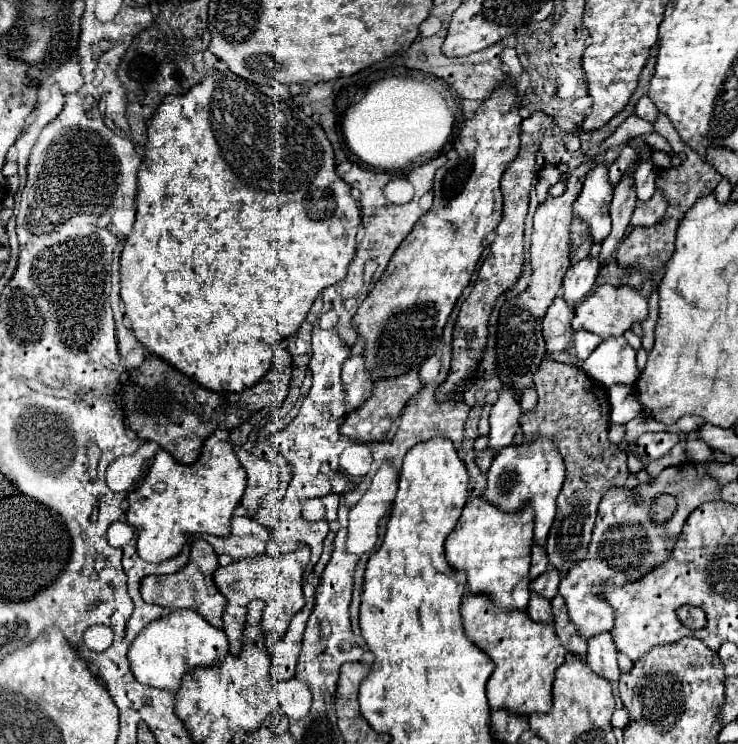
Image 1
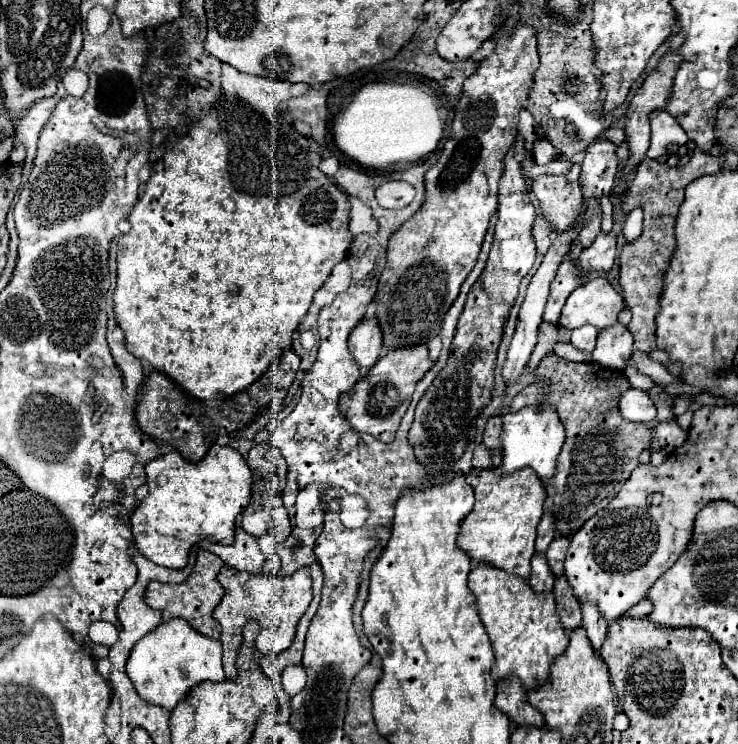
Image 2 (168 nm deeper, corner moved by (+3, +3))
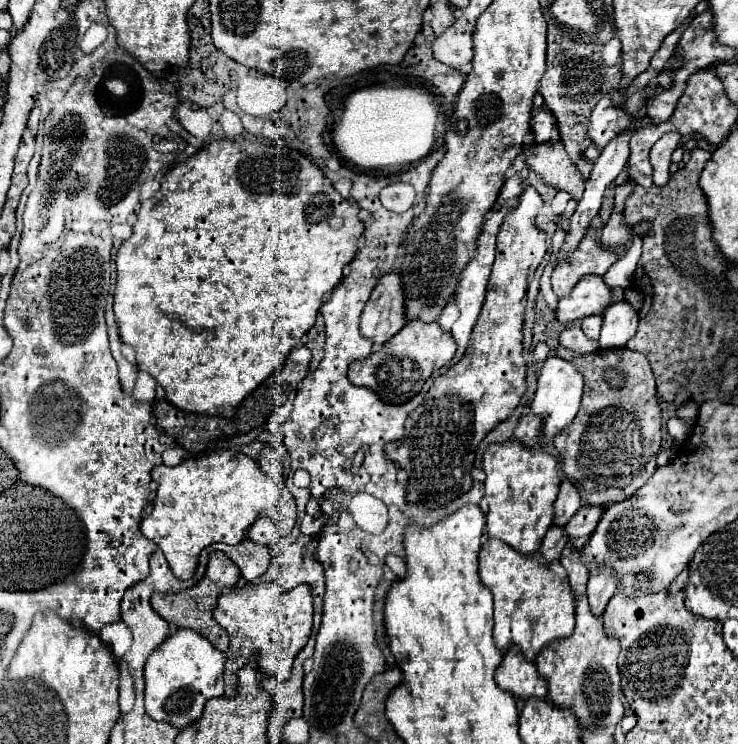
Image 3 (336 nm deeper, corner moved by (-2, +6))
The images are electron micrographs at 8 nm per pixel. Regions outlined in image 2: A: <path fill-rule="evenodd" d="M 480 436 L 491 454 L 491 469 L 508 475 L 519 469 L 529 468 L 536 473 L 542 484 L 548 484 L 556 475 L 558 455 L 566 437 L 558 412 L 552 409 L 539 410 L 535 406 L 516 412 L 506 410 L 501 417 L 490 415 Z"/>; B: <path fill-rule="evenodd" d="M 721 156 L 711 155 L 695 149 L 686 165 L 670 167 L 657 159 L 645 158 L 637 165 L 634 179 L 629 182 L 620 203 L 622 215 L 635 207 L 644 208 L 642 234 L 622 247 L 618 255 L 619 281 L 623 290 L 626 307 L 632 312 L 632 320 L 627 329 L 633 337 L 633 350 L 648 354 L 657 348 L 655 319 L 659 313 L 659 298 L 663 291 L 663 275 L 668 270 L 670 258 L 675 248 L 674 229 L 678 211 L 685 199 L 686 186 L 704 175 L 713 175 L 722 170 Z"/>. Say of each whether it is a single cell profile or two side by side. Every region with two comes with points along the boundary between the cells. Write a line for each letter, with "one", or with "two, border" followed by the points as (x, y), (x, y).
A: two, border (501, 417), (502, 421), (498, 433), (501, 458), (497, 470)
B: one

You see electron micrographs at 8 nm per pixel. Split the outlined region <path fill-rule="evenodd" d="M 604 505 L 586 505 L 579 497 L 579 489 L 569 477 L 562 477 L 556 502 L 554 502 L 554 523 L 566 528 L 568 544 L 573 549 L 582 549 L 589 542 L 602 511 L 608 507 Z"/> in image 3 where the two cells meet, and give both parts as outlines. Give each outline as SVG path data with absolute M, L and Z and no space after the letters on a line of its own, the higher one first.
M562 477L558 496L554 502L554 523L561 527L566 526L581 505L582 500L577 486L574 486L569 477Z
M609 503L604 505L582 505L577 509L567 522L566 533L568 544L573 545L573 549L582 549L589 542L590 534L593 534L598 521L601 520L602 511L608 507Z

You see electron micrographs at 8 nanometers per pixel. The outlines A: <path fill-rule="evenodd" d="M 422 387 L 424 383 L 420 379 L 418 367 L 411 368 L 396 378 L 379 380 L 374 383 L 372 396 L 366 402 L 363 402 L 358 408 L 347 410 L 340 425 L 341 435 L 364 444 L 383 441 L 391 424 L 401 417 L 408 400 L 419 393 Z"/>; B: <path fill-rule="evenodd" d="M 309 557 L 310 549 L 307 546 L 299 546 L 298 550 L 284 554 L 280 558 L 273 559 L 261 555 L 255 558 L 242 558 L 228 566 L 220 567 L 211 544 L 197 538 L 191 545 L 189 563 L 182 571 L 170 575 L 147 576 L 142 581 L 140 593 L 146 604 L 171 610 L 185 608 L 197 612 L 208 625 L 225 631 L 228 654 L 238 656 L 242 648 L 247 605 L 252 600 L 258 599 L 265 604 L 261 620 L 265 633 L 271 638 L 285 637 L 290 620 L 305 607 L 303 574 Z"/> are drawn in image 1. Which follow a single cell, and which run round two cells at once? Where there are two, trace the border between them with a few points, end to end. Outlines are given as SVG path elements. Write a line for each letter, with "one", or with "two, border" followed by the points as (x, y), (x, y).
A: one
B: two, border (220, 567), (212, 574), (212, 579), (214, 586), (226, 601), (221, 614), (222, 629)

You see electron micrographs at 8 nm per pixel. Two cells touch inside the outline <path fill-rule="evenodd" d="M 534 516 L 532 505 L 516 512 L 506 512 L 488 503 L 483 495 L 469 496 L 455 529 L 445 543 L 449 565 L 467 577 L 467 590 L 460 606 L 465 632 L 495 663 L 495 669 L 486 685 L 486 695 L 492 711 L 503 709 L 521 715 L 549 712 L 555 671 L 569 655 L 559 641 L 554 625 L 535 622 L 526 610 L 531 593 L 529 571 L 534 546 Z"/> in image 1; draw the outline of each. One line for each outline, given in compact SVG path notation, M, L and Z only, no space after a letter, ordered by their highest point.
M484 496L468 497L459 521L445 543L449 565L467 577L467 590L487 595L496 608L525 610L530 600L529 571L534 546L532 505L516 512L496 508Z
M468 590L464 593L460 614L469 639L495 663L486 685L491 710L503 709L521 715L549 712L555 671L569 655L559 641L554 625L535 622L526 609L496 608L487 595Z

